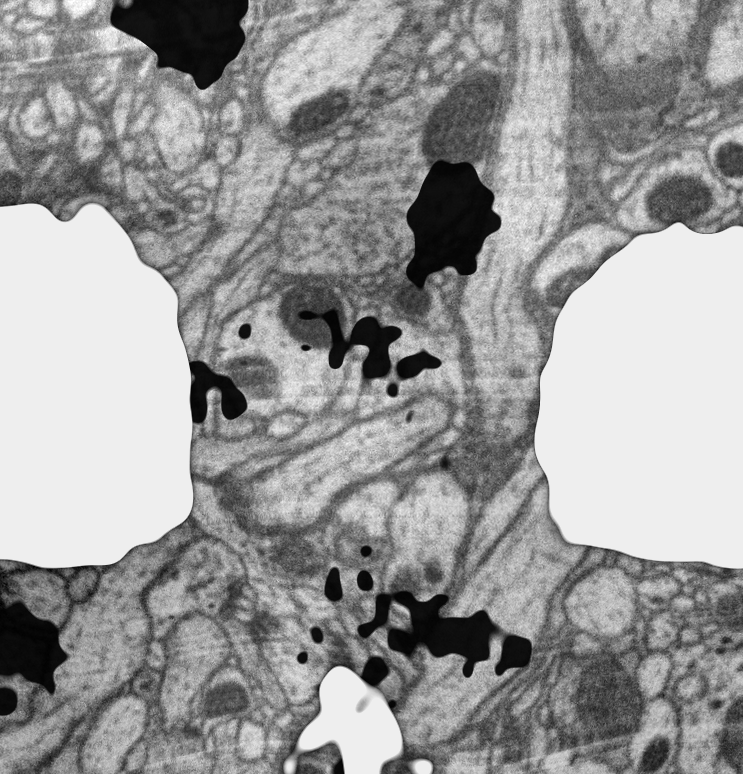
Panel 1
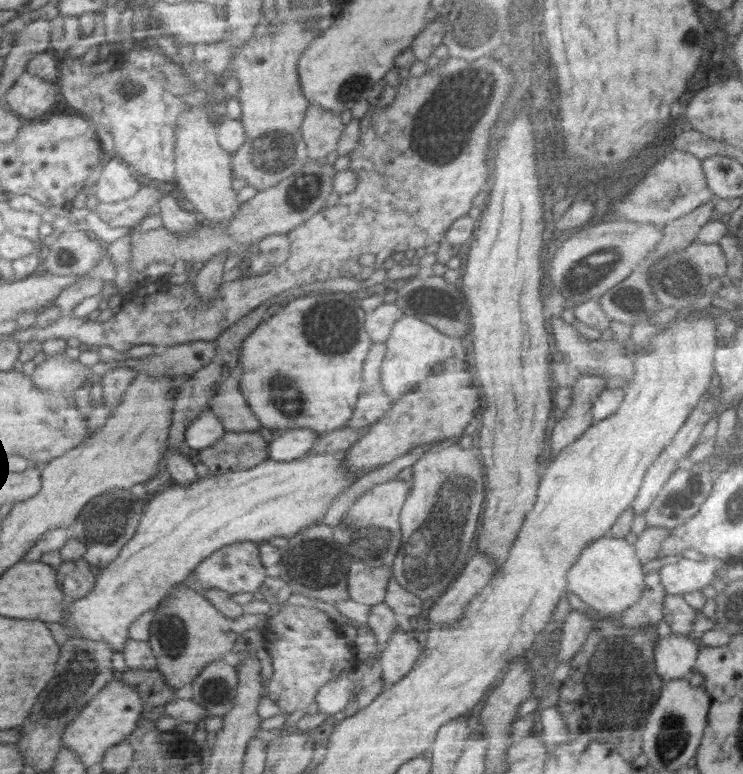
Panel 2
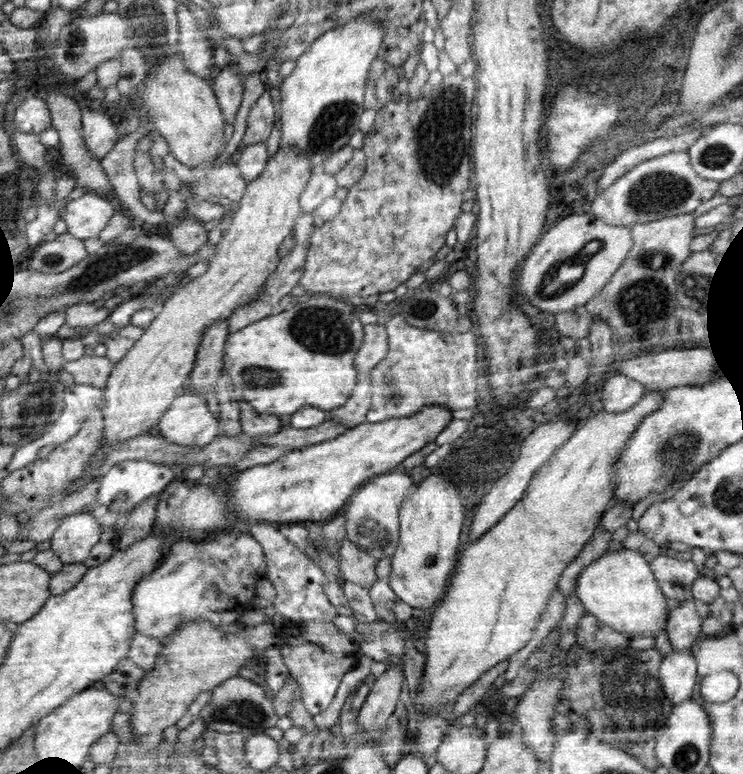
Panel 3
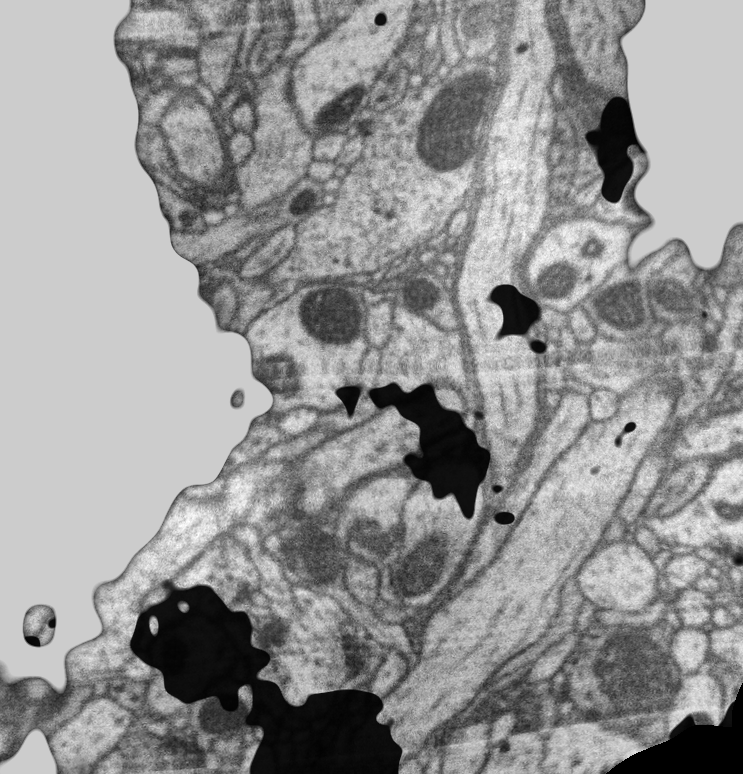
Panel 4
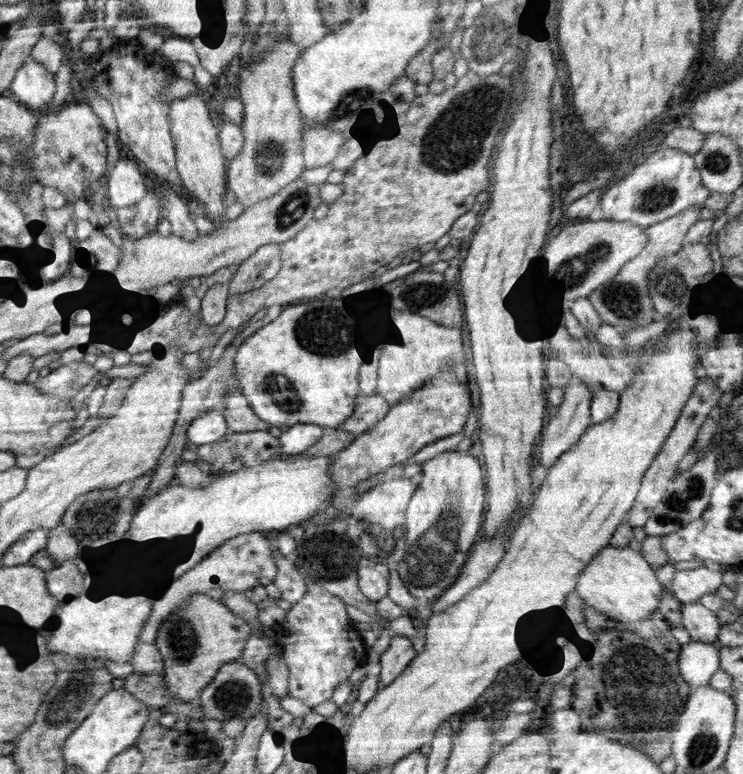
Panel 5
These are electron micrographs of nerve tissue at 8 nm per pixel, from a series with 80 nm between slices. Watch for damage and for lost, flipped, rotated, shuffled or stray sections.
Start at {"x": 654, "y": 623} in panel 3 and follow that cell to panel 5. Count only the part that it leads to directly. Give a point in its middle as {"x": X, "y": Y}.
{"x": 622, "y": 586}

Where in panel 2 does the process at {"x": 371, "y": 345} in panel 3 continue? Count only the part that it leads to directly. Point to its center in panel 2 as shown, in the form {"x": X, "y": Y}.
{"x": 381, "y": 322}

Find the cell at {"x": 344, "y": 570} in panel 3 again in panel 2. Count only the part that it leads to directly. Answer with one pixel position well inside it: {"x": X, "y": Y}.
{"x": 368, "y": 586}

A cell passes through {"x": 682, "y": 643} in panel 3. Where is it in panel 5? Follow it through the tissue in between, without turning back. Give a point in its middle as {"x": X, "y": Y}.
{"x": 704, "y": 625}

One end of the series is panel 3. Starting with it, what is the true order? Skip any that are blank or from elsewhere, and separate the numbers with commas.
3, 1, 4, 5, 2

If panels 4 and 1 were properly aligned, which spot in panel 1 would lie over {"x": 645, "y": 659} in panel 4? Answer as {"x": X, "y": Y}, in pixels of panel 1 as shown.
{"x": 613, "y": 681}

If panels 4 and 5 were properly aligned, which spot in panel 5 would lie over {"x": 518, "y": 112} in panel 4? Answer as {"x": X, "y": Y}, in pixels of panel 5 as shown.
{"x": 524, "y": 127}

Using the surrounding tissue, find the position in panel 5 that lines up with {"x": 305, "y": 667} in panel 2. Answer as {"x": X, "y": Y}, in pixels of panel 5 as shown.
{"x": 317, "y": 661}

